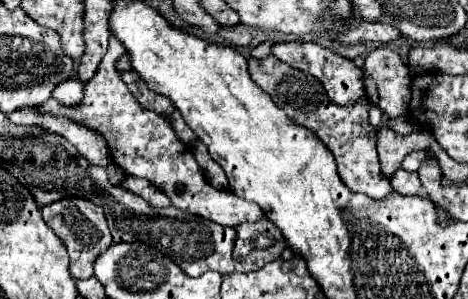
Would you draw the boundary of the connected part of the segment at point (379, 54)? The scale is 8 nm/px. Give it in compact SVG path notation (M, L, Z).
M378 47L368 53L362 71L364 71L364 91L368 101L380 107L390 119L404 115L410 101L410 71L406 63L402 63L400 55L388 47Z

